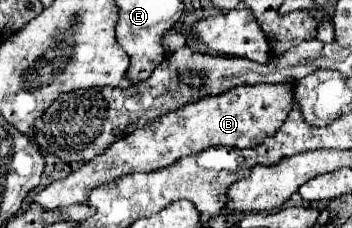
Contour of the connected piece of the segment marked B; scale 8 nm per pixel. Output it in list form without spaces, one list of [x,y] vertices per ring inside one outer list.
[[[254,84],[254,86],[236,86],[224,94],[202,98],[198,102],[186,104],[174,112],[164,114],[158,122],[152,122],[134,134],[128,134],[116,140],[102,156],[96,156],[92,162],[84,164],[80,170],[72,172],[64,180],[52,182],[48,188],[34,196],[34,202],[46,210],[64,208],[72,204],[84,204],[90,192],[98,186],[112,184],[118,178],[132,172],[154,172],[166,166],[172,166],[180,158],[198,154],[210,146],[230,146],[230,148],[252,148],[262,144],[268,136],[274,136],[294,102],[294,84]]]

